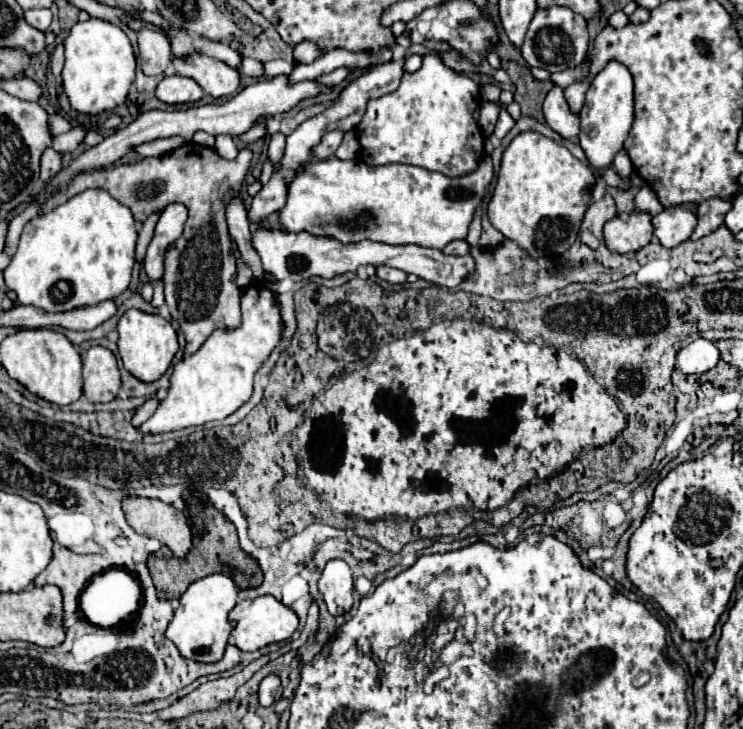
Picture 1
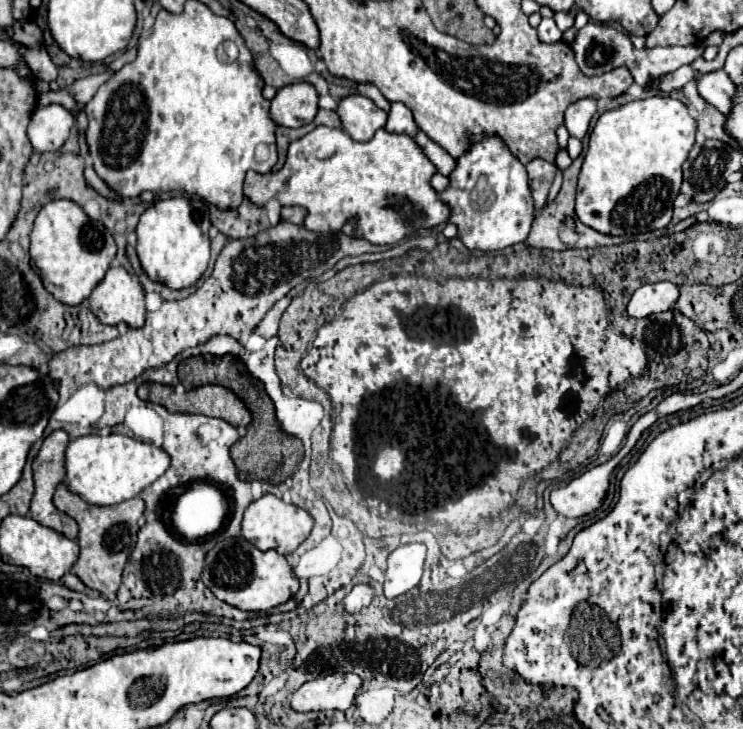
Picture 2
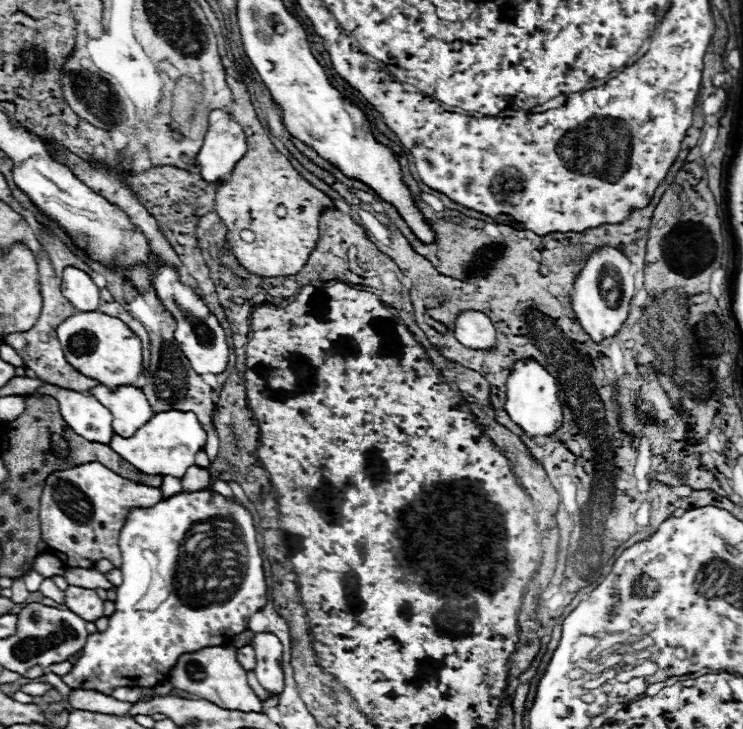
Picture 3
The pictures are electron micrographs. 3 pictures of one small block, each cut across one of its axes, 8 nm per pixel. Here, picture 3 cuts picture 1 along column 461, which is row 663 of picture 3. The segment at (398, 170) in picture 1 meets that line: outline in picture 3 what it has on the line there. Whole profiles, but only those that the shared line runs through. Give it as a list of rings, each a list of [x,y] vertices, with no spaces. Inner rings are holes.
[[[224,644],[224,646],[214,646],[214,648],[204,648],[198,652],[184,654],[176,666],[168,674],[168,682],[172,682],[178,690],[184,690],[188,694],[196,694],[204,700],[210,700],[218,704],[220,708],[228,710],[240,710],[240,712],[262,712],[262,702],[260,698],[252,692],[246,680],[244,668],[236,660],[238,652],[234,646]]]

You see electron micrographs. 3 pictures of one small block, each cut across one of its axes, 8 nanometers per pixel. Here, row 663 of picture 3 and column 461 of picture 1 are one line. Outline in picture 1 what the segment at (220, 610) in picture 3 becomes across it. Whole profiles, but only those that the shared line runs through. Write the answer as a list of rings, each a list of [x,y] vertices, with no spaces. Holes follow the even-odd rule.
[[[428,54],[422,60],[422,68],[414,74],[404,74],[398,90],[370,100],[366,106],[366,114],[362,122],[356,126],[356,134],[362,146],[362,162],[368,166],[382,166],[392,162],[412,164],[426,170],[440,172],[448,178],[458,178],[474,172],[484,156],[484,134],[482,128],[472,118],[470,108],[476,108],[480,102],[480,86],[470,76],[456,74],[452,68],[444,66],[444,62]]]

